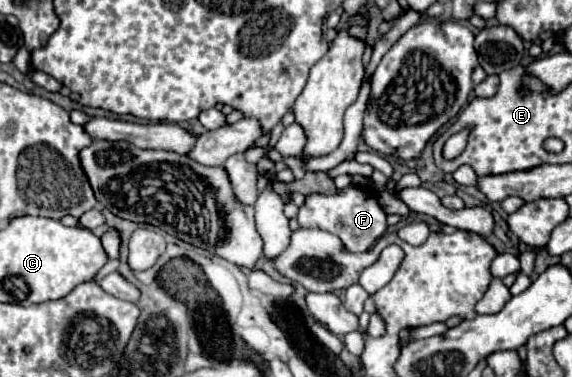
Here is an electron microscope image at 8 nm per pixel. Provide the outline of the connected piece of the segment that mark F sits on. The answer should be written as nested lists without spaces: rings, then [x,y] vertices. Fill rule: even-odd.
[[[347,186],[343,190],[337,190],[335,194],[313,192],[305,196],[305,204],[299,208],[297,220],[301,228],[317,228],[339,236],[345,250],[367,250],[387,230],[385,222],[387,214],[377,198],[379,194],[373,188],[361,188],[361,186]]]

